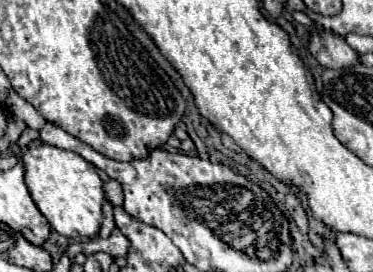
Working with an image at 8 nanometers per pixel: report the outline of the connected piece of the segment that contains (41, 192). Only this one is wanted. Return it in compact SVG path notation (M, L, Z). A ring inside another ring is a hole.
M40 143L22 155L22 165L26 187L54 231L72 239L92 237L98 233L102 223L102 201L106 195L102 189L104 183L92 163L86 163L86 159L72 151Z

